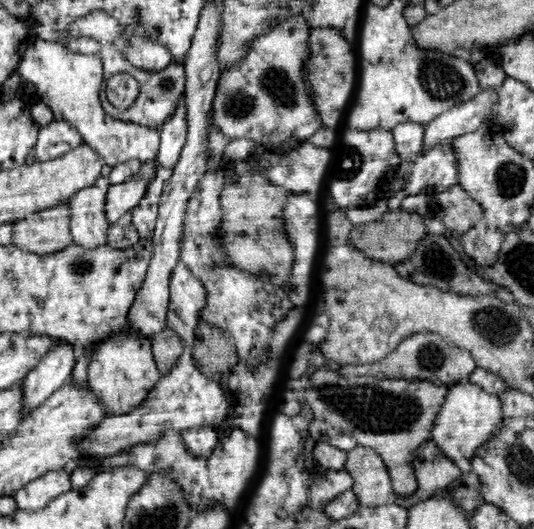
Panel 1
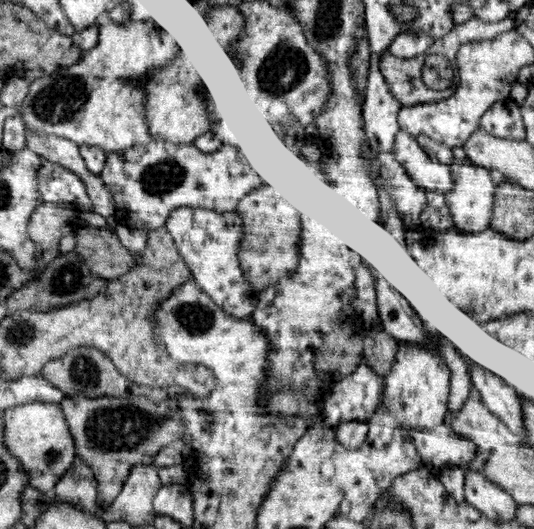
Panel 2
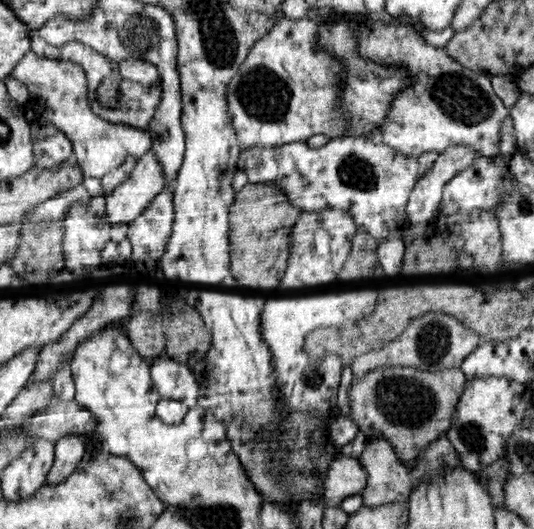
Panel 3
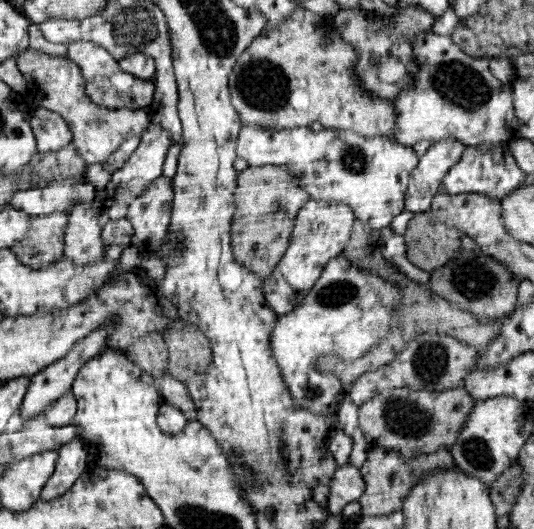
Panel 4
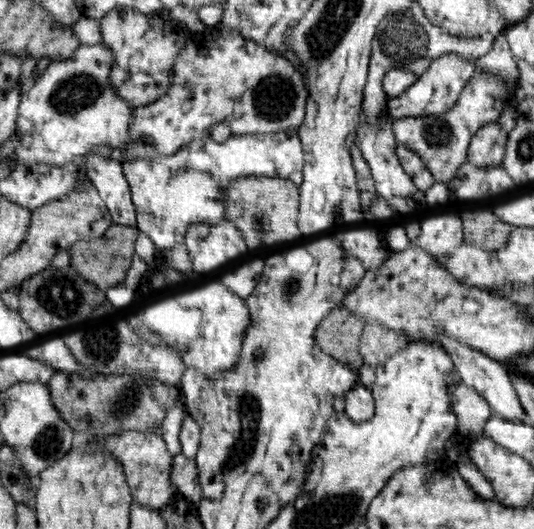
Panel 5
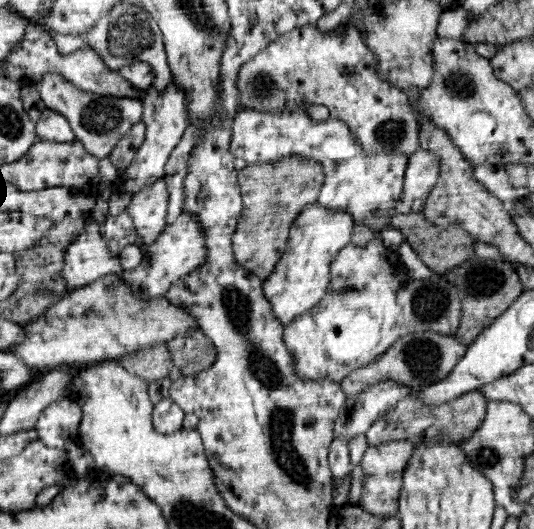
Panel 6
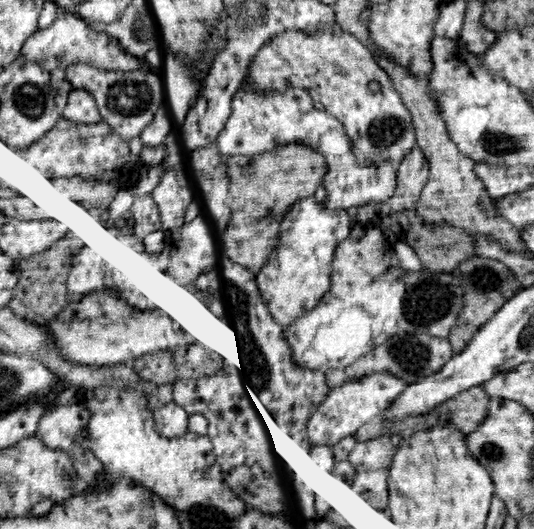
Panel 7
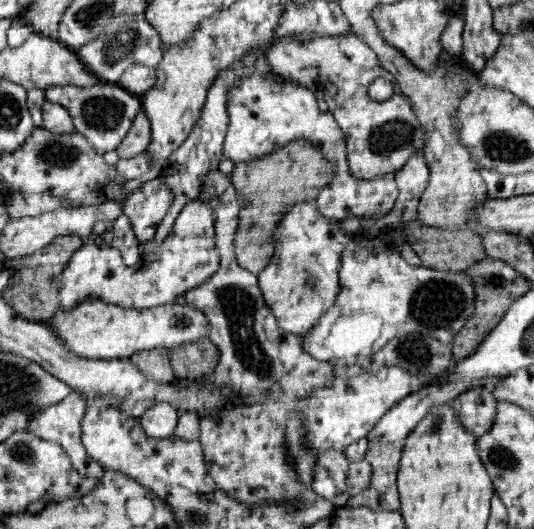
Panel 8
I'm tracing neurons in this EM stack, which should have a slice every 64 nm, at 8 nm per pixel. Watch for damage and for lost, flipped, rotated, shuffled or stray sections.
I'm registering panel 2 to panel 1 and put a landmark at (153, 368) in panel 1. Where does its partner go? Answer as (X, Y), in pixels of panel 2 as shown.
(392, 368)

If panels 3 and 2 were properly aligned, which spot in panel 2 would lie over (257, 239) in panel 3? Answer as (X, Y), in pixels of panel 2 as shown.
(265, 233)

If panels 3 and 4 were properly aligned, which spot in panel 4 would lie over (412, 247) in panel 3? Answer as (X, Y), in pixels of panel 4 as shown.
(410, 229)

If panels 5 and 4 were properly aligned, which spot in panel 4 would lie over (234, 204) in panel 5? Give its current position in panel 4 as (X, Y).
(304, 188)

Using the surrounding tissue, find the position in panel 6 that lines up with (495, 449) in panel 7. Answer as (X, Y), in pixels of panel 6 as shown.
(497, 454)

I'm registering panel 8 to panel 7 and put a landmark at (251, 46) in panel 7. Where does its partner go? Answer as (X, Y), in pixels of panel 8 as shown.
(253, 52)

